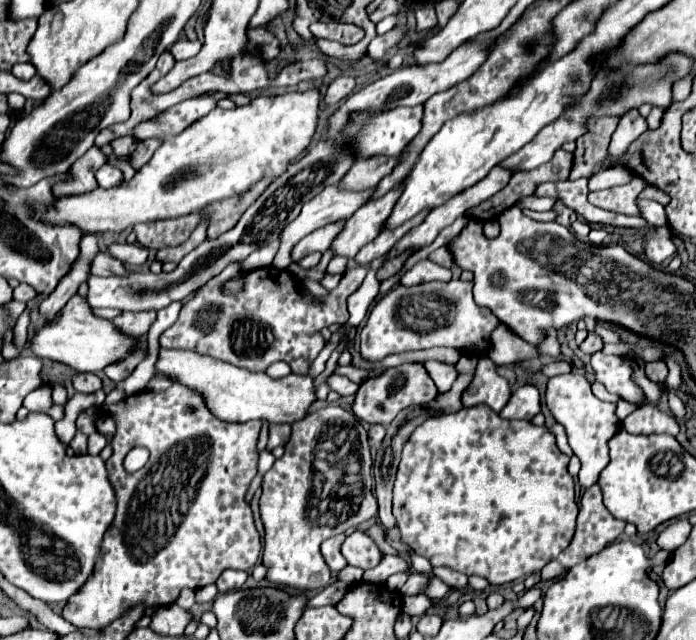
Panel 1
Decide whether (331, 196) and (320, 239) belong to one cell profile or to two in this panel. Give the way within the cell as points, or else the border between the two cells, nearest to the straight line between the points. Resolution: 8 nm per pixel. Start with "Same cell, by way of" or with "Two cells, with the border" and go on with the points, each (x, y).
Two cells, with the border (293, 262), (291, 262), (291, 250), (293, 250), (293, 246), (299, 240), (327, 224), (346, 220)

